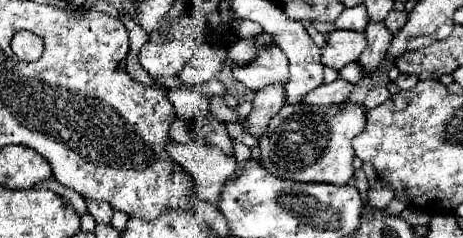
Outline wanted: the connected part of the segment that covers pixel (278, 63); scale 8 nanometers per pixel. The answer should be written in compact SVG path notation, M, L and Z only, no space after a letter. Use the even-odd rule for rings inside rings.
M264 45L246 65L232 67L234 77L252 91L260 91L272 83L288 83L288 59L278 45Z

